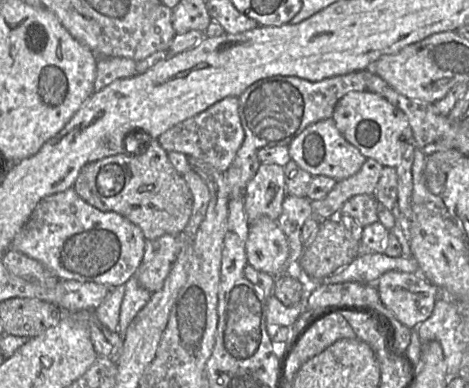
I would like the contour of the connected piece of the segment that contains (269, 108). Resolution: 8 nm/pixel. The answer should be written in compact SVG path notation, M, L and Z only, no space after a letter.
M364 71L321 81L309 81L295 76L273 76L250 85L238 97L239 116L245 136L233 162L225 172L229 200L232 197L244 198L245 188L261 164L257 156L259 149L288 146L309 125L332 118L338 101L345 94L365 90Z

